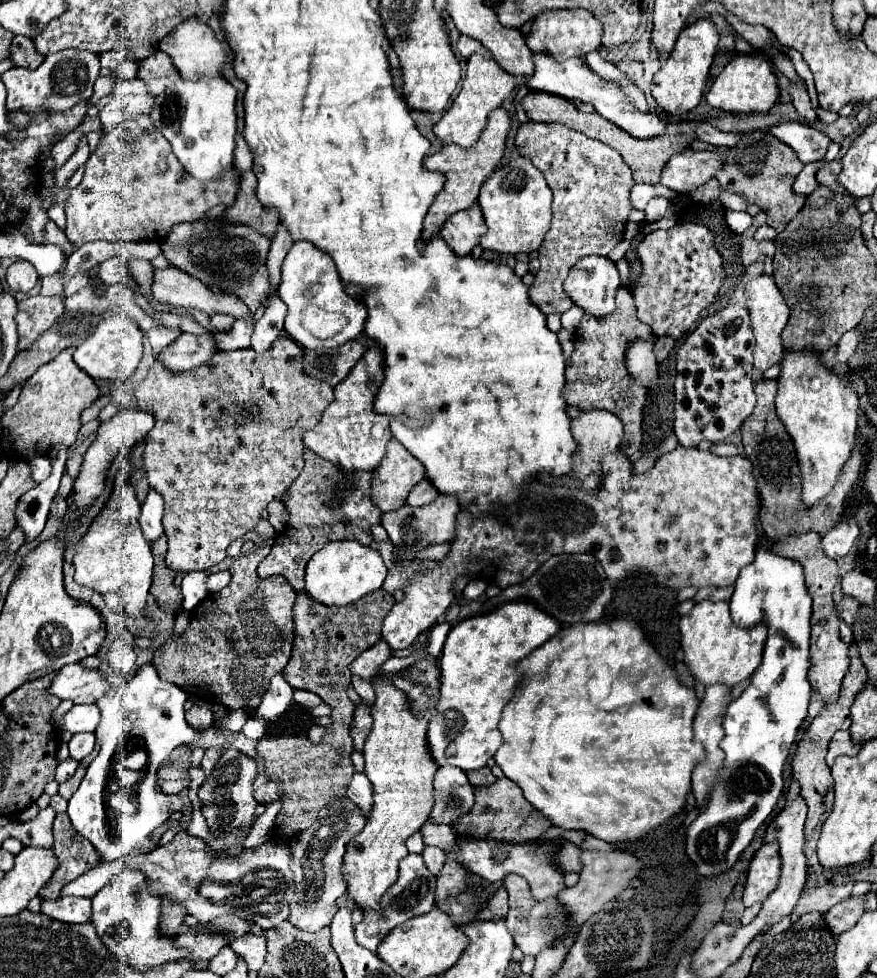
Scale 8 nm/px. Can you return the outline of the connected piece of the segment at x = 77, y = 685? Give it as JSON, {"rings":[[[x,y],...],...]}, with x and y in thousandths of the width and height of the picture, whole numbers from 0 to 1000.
{"rings":[[[89,678],[75,680],[66,686],[55,702],[55,707],[68,715],[80,715],[84,719],[107,719],[123,704],[123,696],[109,684],[96,684]]]}

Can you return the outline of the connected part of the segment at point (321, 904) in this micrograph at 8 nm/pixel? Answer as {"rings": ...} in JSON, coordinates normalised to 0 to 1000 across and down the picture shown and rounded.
{"rings":[[[397,815],[381,817],[381,821],[372,823],[369,827],[363,831],[363,839],[349,850],[340,852],[331,862],[338,913],[331,923],[328,942],[347,952],[365,952],[367,948],[376,946],[381,934],[385,931],[383,919],[395,911],[395,903],[388,895],[395,862],[404,854],[408,854],[417,844],[417,835],[408,831],[408,825],[404,825],[404,821],[399,821]]]}

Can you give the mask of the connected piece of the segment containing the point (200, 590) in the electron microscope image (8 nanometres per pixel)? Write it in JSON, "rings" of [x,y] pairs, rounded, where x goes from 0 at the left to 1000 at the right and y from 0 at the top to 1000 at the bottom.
{"rings":[[[219,584],[219,586],[210,588],[208,606],[210,606],[210,612],[212,612],[212,623],[214,625],[219,625],[237,608],[235,590],[237,588],[233,584]]]}

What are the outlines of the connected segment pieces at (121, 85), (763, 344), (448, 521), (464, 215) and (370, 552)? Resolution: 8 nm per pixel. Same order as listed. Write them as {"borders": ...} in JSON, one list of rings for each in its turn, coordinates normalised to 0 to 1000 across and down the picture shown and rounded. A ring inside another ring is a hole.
{"borders":[[[[162,81],[132,83],[125,93],[125,105],[114,111],[114,124],[119,130],[130,130],[146,120],[171,116],[176,99],[169,95]]],[[[871,279],[851,289],[848,302],[851,302],[851,310],[853,310],[857,338],[860,338],[860,345],[862,345],[860,375],[871,379],[871,377],[880,375],[883,371],[889,371],[892,365],[894,365],[894,355],[892,355],[892,349],[889,349],[889,340],[892,340],[892,336],[899,328],[899,312],[894,308],[894,304],[889,302],[883,285],[878,281],[871,281]]],[[[502,504],[495,514],[488,514],[486,518],[468,518],[461,516],[452,522],[440,522],[436,527],[436,539],[442,543],[442,549],[449,557],[449,567],[454,574],[470,574],[472,567],[495,555],[511,555],[518,549],[518,531],[525,522],[525,514],[520,506],[506,506]]],[[[540,208],[534,214],[509,224],[502,240],[520,261],[536,261],[540,251],[547,248],[547,242],[554,238],[554,234],[556,232],[547,218],[547,210]]],[[[381,553],[358,565],[349,580],[349,604],[369,619],[397,619],[417,606],[433,602],[440,590],[440,578],[431,563],[408,553]]]]}

